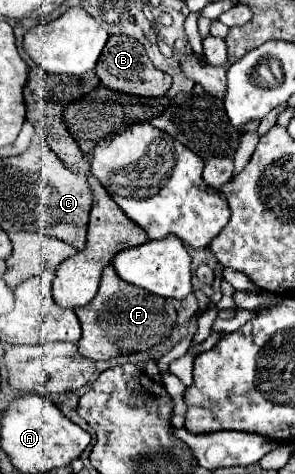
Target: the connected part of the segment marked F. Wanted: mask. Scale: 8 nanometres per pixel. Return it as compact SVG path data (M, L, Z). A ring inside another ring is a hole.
M105 266L97 296L81 308L75 308L83 336L77 342L79 354L89 360L111 360L123 354L145 352L171 338L177 324L177 310L161 296L121 280L113 266Z

